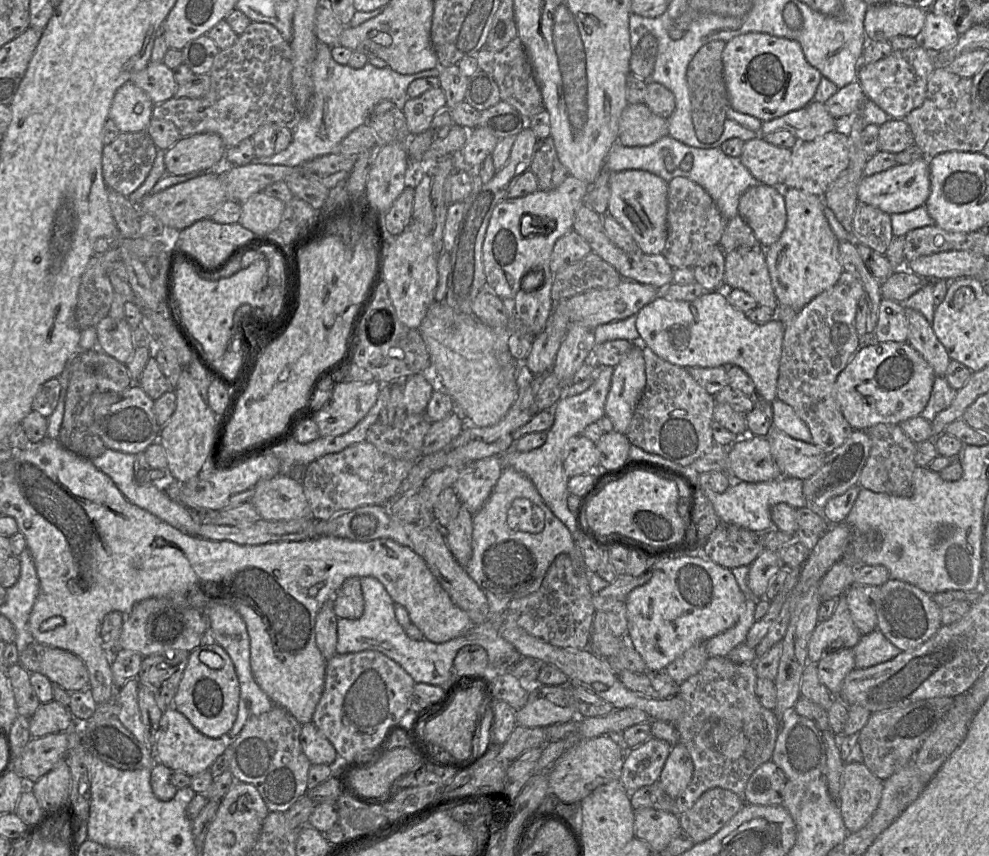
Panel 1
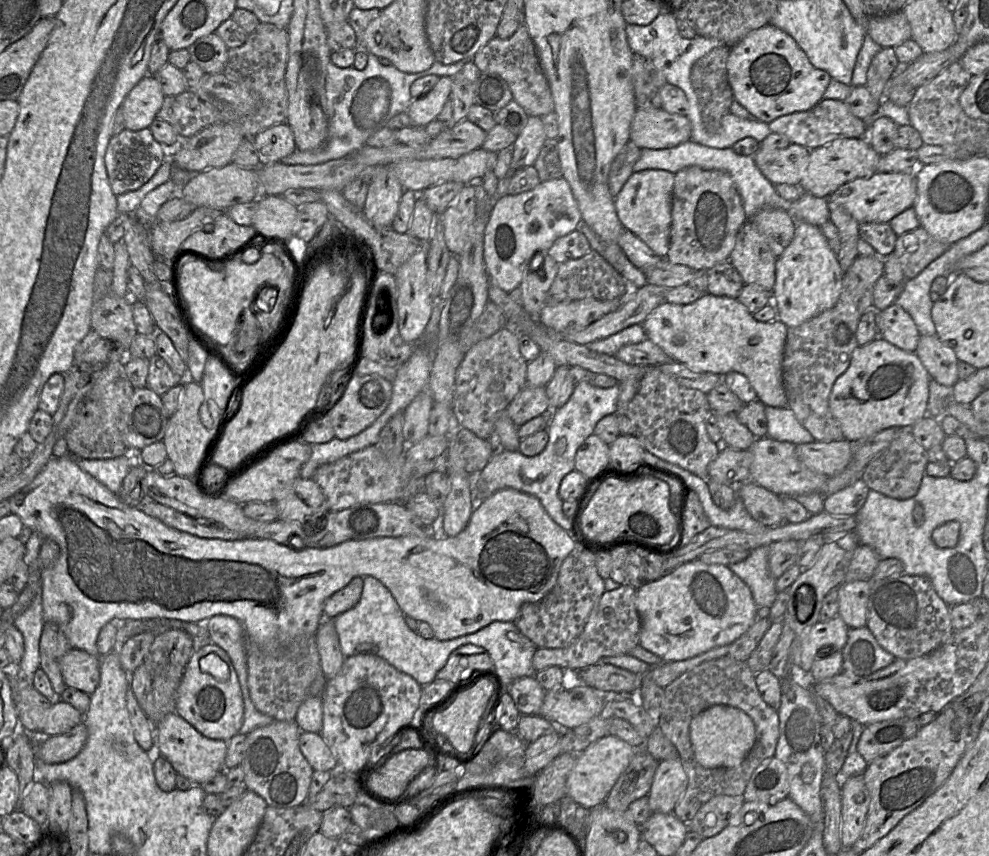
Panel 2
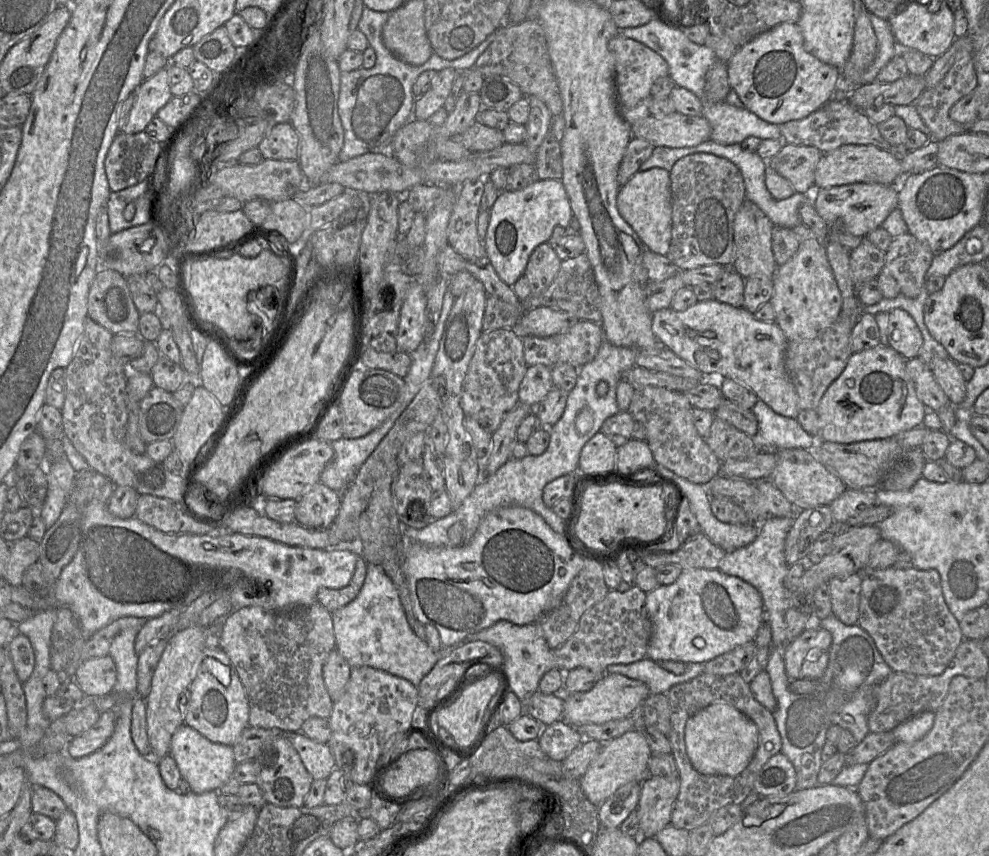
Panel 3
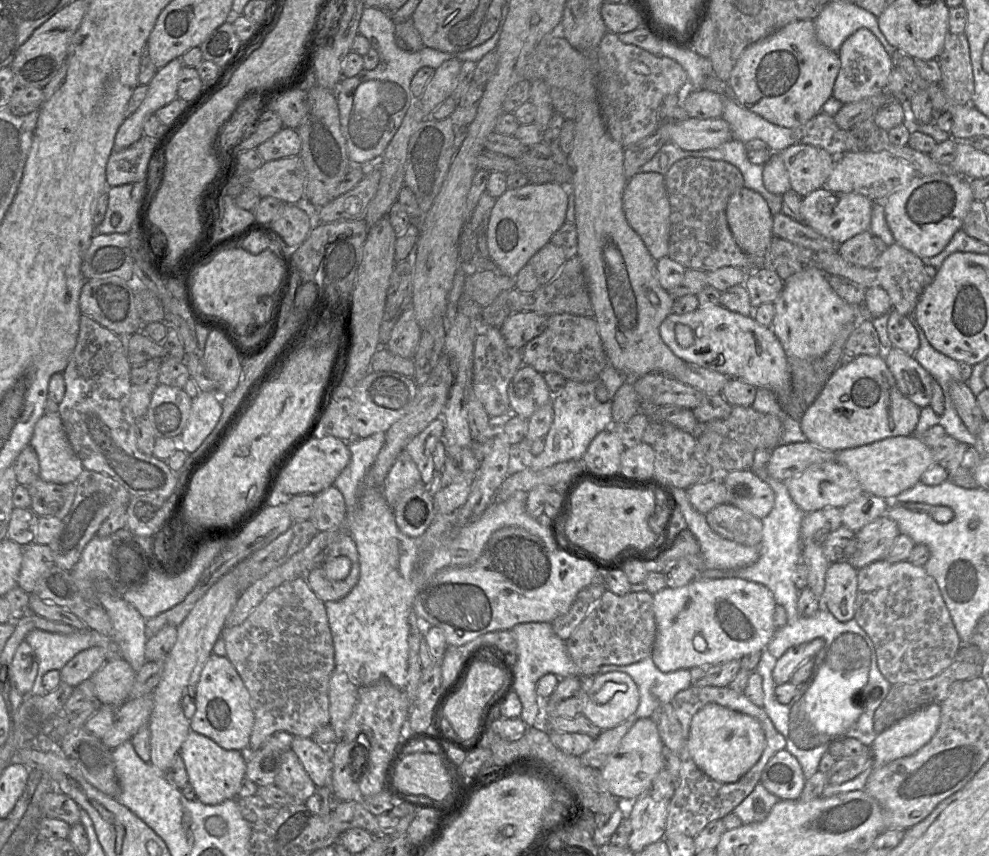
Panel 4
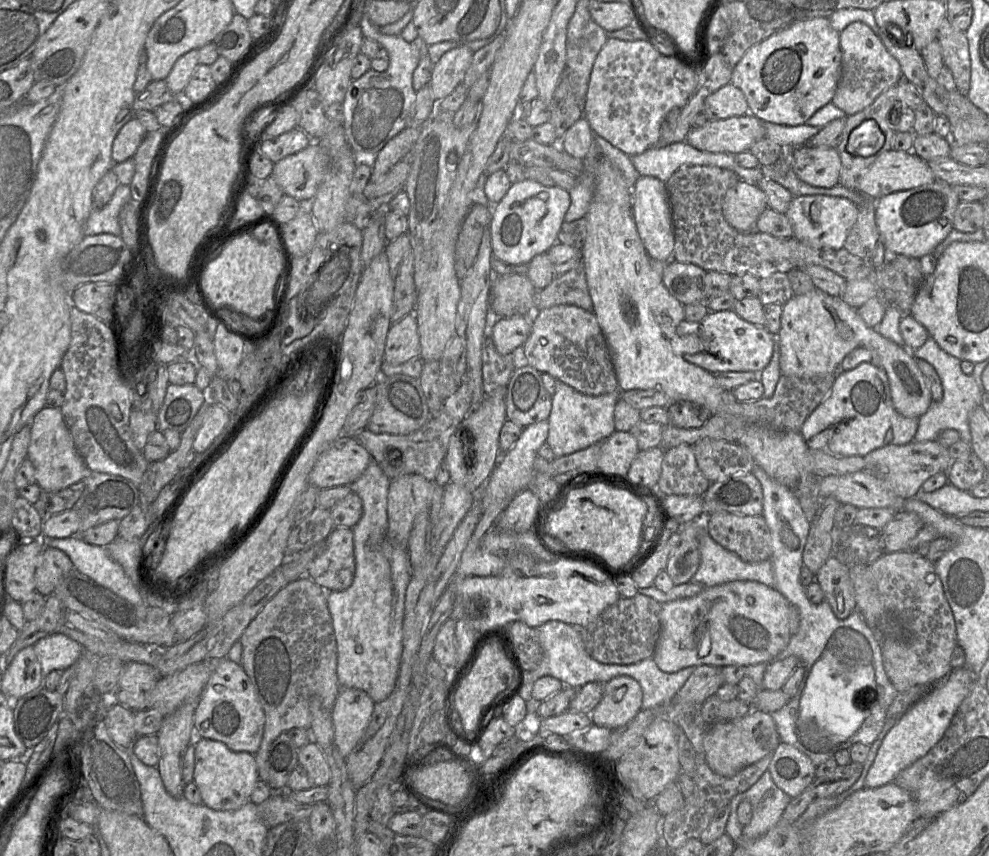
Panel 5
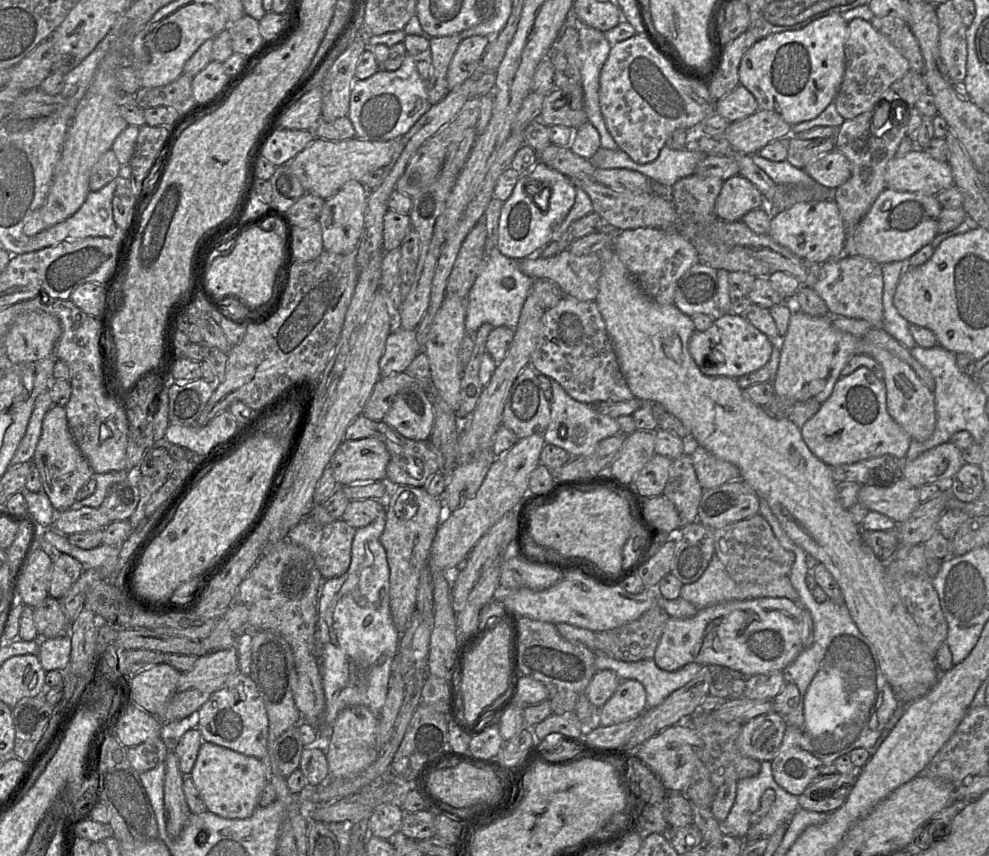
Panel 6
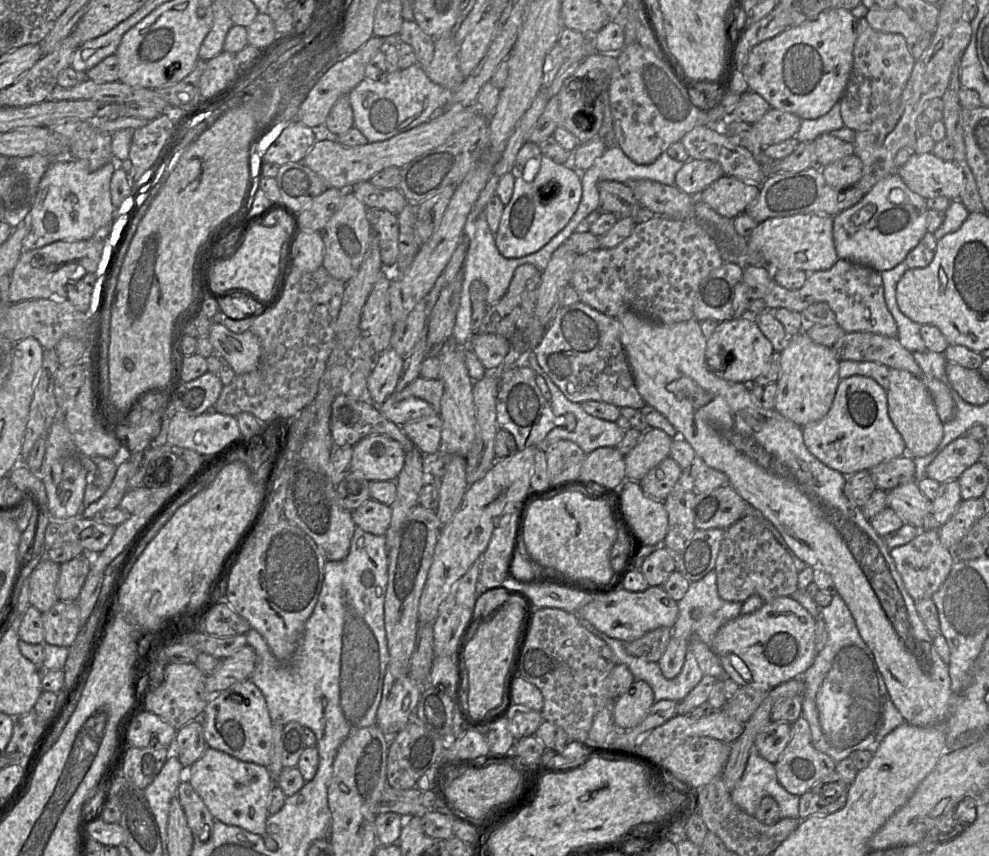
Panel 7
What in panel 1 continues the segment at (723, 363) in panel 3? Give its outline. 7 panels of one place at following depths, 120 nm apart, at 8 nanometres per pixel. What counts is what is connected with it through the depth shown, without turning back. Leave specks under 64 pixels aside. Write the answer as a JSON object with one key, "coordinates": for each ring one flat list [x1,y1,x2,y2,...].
{"coordinates":[[723,290,704,292,693,301,673,300,659,295,637,314,636,328,642,346,648,346,658,357,683,368,714,368,735,365,743,369,755,385,755,394,772,403,777,398,777,381,785,326,775,316,765,324,756,324,741,310,735,308]]}

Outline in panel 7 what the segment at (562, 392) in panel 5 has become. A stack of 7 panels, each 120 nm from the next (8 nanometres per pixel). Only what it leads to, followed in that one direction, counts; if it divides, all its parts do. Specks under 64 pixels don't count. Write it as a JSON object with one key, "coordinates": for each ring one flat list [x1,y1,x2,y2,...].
{"coordinates":[[534,351,530,354,513,354,512,358,510,358,505,365,527,365,534,370,537,375,541,376,551,393,550,406,554,416,556,417,556,422,561,423,561,419,566,419,566,426,557,425,547,434,545,444,551,444,559,440,571,440,576,443,585,454,589,454,597,448,616,448,624,438,627,430,618,427,615,422,591,416,583,410,581,403,575,403,568,400,561,390,554,384,551,378,539,366]]}

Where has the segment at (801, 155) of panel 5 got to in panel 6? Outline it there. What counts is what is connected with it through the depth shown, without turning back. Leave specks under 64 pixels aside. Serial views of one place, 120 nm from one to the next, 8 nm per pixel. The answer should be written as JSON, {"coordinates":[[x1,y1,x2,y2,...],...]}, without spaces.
{"coordinates":[[834,149,808,163,803,170,818,184,835,190,851,176,846,156]]}

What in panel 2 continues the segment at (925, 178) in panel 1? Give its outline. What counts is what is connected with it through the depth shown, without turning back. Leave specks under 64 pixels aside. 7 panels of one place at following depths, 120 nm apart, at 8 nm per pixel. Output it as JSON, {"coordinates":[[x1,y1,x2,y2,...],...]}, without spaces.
{"coordinates":[[875,173,870,178,857,178,841,186,828,197,829,203,843,207,859,224,888,223,904,210,913,207,917,196,917,179,915,173]]}

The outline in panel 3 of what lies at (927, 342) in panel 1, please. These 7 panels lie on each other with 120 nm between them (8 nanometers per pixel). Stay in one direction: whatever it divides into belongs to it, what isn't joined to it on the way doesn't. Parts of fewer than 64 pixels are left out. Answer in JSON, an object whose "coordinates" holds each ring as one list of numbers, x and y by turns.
{"coordinates":[[951,358,934,359,929,367,950,403,958,406,967,393,967,381,961,374,958,364]]}

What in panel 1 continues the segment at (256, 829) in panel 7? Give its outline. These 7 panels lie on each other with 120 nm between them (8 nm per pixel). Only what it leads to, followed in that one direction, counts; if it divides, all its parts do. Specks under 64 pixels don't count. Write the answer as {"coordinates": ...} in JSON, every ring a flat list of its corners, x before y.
{"coordinates":[[173,706,164,709,154,744,155,759,172,771,179,771,192,777,209,770,216,758,227,748,227,736,210,738,200,733,190,721]]}

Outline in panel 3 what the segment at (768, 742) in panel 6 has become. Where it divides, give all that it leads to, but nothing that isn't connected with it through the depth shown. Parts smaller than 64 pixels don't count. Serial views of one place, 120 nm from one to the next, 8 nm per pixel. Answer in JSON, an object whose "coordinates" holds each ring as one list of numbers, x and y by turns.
{"coordinates":[[715,702,692,715,685,726,687,755,702,775,737,776,750,763,758,747,755,723,727,702]]}

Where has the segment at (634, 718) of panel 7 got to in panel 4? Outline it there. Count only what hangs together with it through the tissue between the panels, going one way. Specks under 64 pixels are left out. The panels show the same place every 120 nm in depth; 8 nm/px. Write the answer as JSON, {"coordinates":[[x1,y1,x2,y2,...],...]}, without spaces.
{"coordinates":[[608,672,585,679,582,701,582,715,602,731,605,731,621,724,628,718,634,717,640,702,640,692,637,684,628,674,623,672]]}

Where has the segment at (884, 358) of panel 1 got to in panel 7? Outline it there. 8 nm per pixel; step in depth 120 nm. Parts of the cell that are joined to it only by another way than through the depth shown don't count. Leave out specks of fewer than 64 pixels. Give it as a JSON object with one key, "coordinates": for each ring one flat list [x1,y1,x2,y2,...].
{"coordinates":[[855,375,841,379,829,412,822,419,804,426,802,433,804,444,814,457,847,477,907,453,903,437,888,415,887,391,873,378,865,376]]}

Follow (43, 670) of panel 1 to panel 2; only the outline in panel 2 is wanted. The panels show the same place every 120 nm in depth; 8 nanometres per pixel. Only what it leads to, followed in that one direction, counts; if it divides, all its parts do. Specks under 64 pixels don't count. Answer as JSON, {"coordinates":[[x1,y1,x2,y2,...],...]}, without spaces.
{"coordinates":[[80,649,69,650,60,660,66,686,91,695,100,682,100,663,100,656]]}

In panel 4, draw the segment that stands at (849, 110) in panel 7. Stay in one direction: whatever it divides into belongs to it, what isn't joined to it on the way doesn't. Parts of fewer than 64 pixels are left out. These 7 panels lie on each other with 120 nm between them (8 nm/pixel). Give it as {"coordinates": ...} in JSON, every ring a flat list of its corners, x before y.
{"coordinates":[[863,27,850,35,841,45,838,55,841,67,834,83,832,97,847,104,885,92,894,63,882,43,869,29]]}

